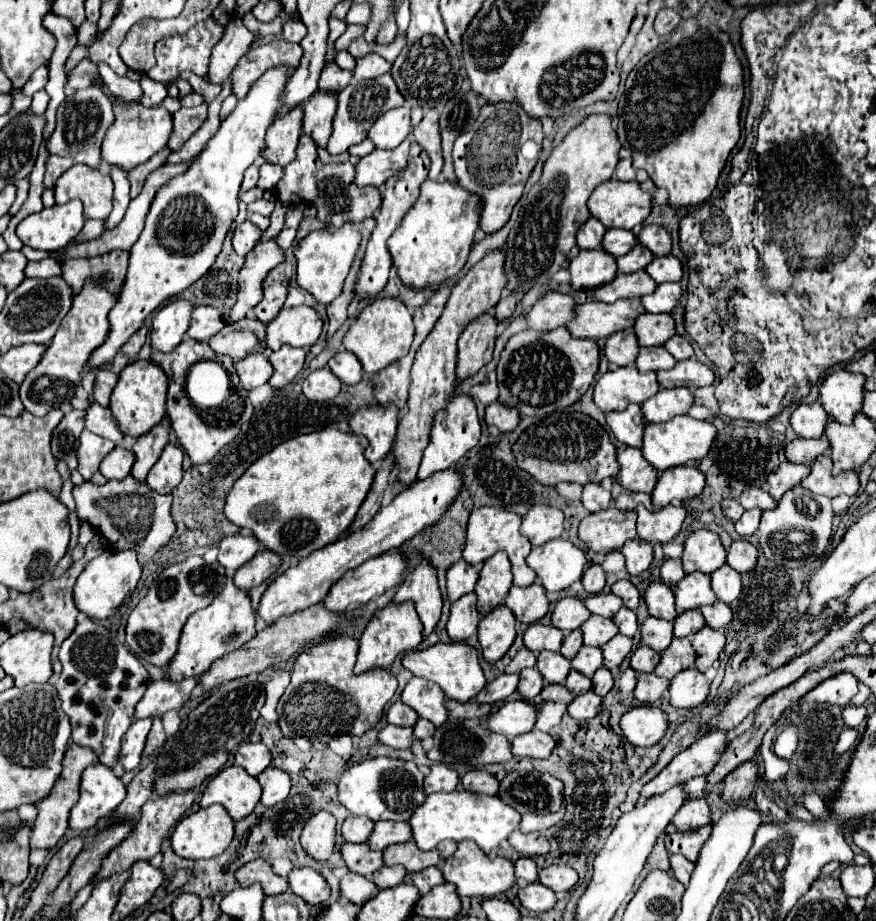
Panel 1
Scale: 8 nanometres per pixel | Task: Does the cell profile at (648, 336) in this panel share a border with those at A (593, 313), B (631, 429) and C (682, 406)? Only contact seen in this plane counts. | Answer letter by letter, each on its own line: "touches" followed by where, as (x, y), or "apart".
A: touches (635, 319)
B: apart
C: apart

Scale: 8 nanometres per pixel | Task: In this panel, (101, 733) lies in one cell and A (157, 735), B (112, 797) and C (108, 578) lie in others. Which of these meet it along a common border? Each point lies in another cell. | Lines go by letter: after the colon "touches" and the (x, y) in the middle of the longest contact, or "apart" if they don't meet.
A: apart
B: touches (106, 765)
C: touches (91, 617)

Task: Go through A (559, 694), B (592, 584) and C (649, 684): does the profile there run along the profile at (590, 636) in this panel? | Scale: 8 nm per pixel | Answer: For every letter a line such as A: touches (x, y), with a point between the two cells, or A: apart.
A: apart
B: apart
C: apart

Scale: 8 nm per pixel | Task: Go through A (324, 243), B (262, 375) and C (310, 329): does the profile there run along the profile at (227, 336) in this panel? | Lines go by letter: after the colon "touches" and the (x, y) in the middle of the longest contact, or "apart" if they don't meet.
A: apart
B: touches (249, 355)
C: touches (264, 338)

